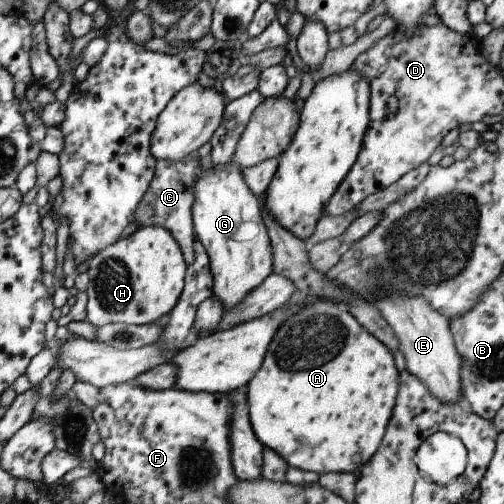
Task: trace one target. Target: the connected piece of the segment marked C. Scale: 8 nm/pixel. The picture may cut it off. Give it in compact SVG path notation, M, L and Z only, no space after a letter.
M196 152L189 153L181 160L156 160L154 175L147 190L135 207L132 223L139 227L157 225L164 228L175 239L183 260L191 264L194 259L192 244L195 242L192 227L191 205L194 201L194 184L205 170L204 160L196 157Z

